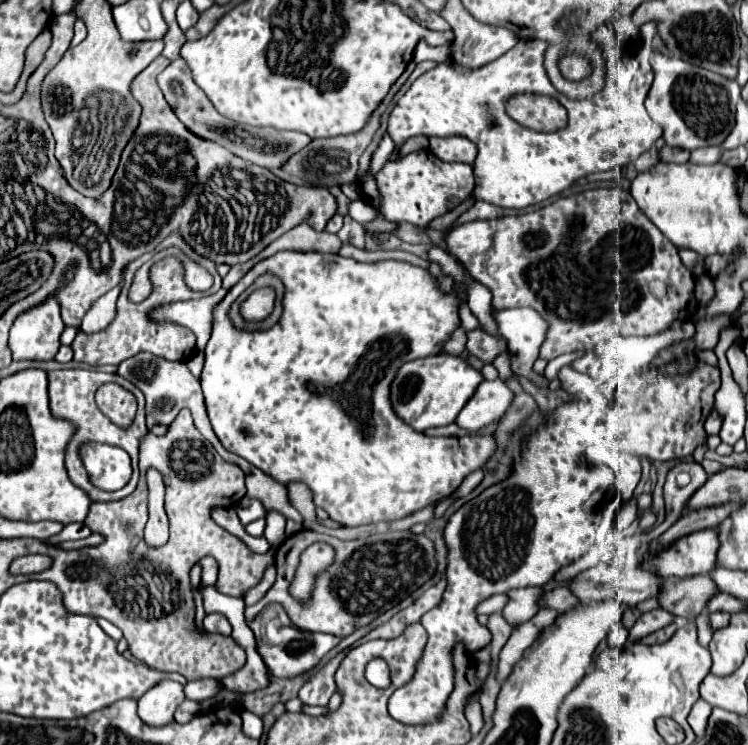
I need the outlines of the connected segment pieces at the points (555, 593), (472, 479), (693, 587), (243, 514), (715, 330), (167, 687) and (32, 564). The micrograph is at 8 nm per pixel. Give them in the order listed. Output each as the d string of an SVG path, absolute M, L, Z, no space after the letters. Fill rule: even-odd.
M554 587L554 589L546 589L542 593L542 597L538 599L538 605L540 607L552 607L552 609L558 609L560 613L562 611L568 611L572 609L574 605L578 605L580 601L570 593L570 589L566 587Z
M478 469L478 471L474 471L474 473L470 473L464 481L462 481L462 485L458 487L458 491L456 491L456 495L458 497L464 497L464 495L468 495L480 481L482 481L482 477L484 477L484 471L482 469Z
M694 575L686 579L662 581L656 597L662 609L670 611L676 617L688 617L694 621L694 617L706 609L706 601L716 591L718 589L710 575Z
M242 497L236 505L234 505L240 521L244 525L248 525L250 521L256 521L256 519L262 519L266 515L266 509L256 501L256 499L250 499L250 497Z
M718 315L716 319L702 319L696 323L694 343L698 347L714 347L718 343L718 335L724 327L730 325L730 315Z
M164 679L162 683L156 683L150 691L146 691L142 699L138 699L138 715L152 727L172 723L174 711L184 699L184 685Z
M28 555L20 557L12 563L12 573L38 573L50 567L50 559L44 555Z

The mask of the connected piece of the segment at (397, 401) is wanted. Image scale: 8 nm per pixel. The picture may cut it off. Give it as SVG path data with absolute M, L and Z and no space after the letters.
M430 355L404 363L390 385L390 401L394 413L412 429L426 431L430 427L450 425L456 421L460 409L482 383L480 371L472 369L464 359L454 355Z

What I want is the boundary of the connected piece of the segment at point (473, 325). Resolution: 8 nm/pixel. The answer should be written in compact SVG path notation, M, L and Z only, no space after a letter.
M467 300L463 301L459 307L459 317L462 323L461 326L465 330L471 331L480 327L478 319L473 315L468 307Z

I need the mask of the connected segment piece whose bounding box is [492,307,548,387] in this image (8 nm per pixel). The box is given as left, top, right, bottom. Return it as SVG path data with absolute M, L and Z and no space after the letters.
M532 307L494 311L492 315L498 323L498 331L507 341L512 371L520 377L528 377L538 387L548 387L548 381L532 371L532 363L538 359L540 345L546 339L546 319Z

